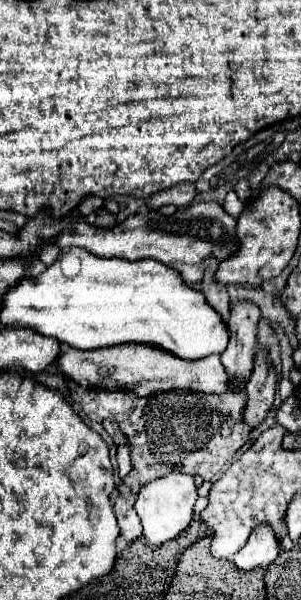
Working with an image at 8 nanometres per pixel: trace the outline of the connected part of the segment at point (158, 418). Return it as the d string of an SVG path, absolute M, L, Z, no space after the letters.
M69 383L73 401L77 401L91 421L113 421L129 439L133 471L111 493L113 511L121 529L121 537L133 541L141 537L141 521L137 519L135 499L141 487L163 473L181 471L187 475L201 475L213 481L231 461L233 453L249 441L251 427L243 423L245 393L207 395L193 391L167 391L151 397L137 397L129 391L93 391L77 383Z

